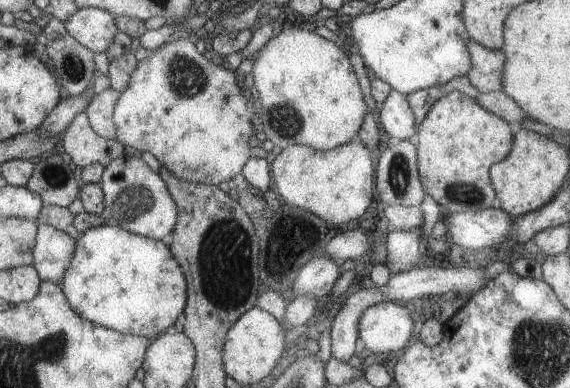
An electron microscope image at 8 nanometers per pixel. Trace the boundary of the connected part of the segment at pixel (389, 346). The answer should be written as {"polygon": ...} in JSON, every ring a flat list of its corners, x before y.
{"polygon":[[395,302,377,303,361,313,357,321,357,335,365,352,395,354,416,337,418,324,406,307]]}

